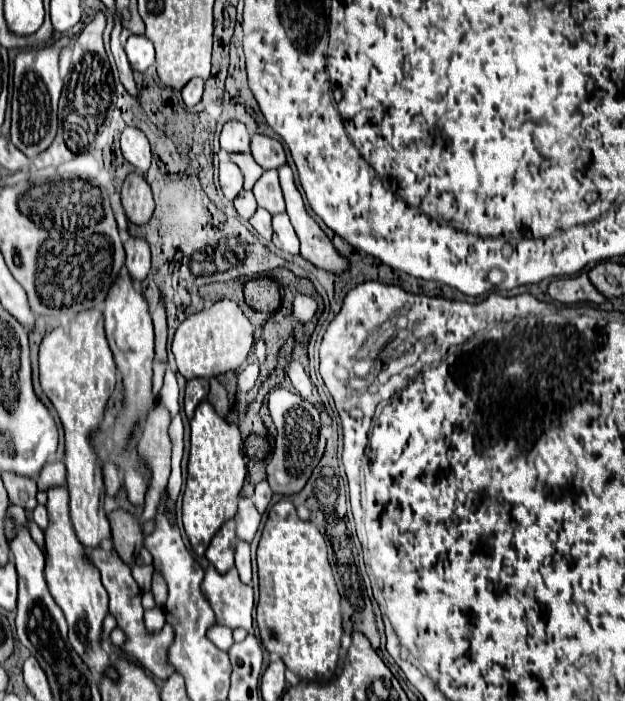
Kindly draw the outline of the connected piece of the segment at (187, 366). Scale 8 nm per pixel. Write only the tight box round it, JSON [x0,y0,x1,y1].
[171,300,253,380]

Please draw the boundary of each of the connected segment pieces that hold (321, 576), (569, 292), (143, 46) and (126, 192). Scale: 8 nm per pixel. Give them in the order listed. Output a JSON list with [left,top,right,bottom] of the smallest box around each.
[[257,500,343,680],[549,272,605,304],[125,34,155,72],[121,172,153,224]]

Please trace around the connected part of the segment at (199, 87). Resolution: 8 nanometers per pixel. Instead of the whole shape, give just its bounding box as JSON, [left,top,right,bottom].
[181,78,203,106]

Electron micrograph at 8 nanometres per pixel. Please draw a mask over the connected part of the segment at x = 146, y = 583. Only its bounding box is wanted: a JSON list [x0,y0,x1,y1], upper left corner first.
[131,566,153,592]

